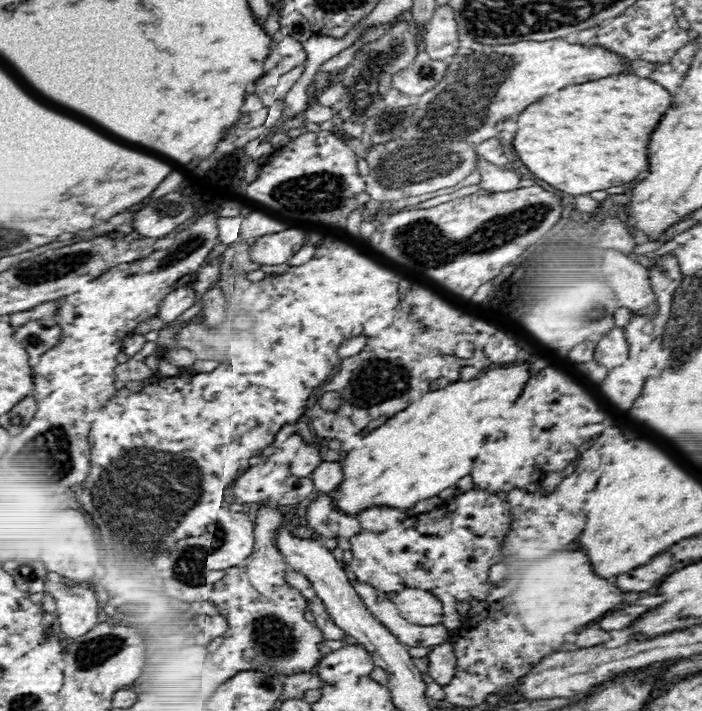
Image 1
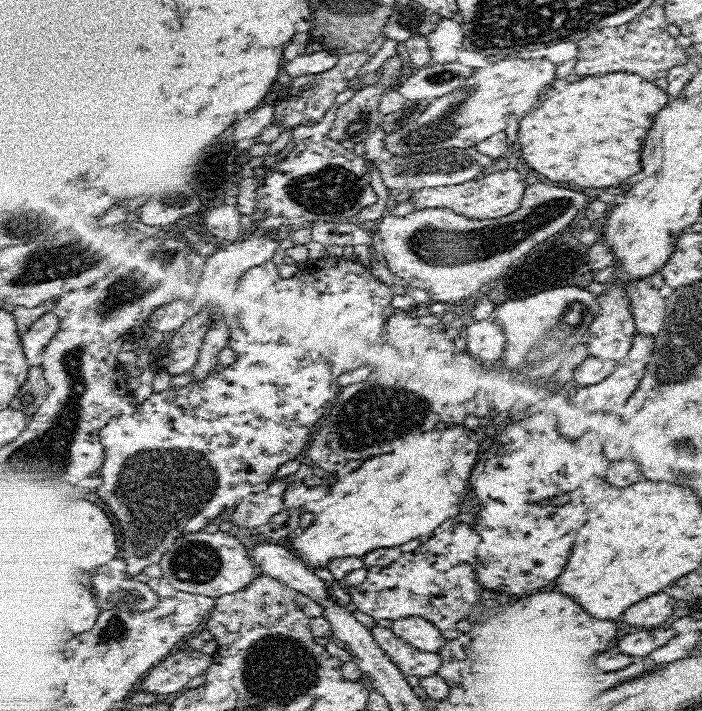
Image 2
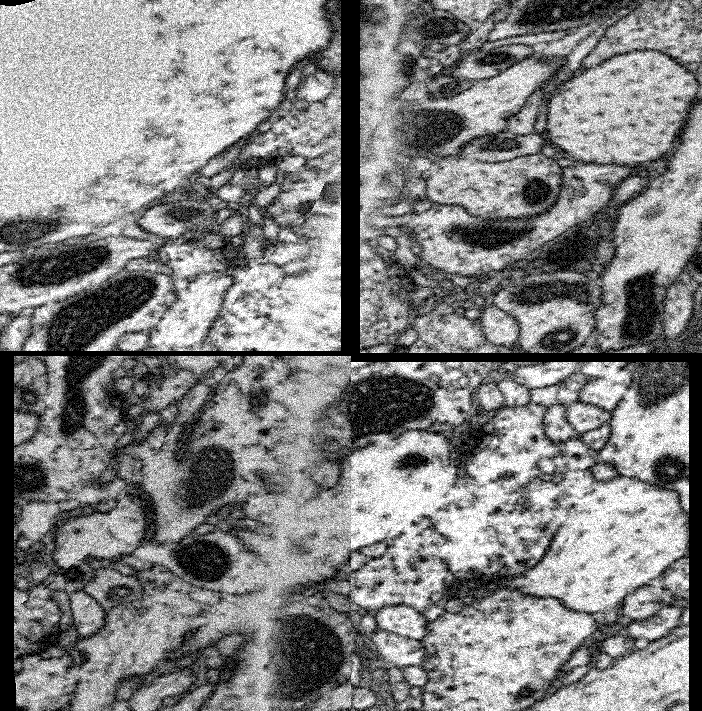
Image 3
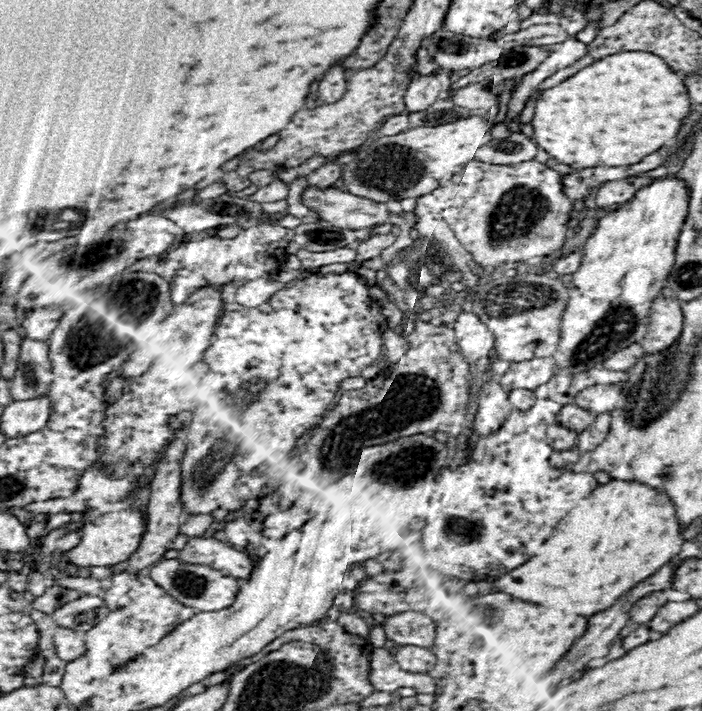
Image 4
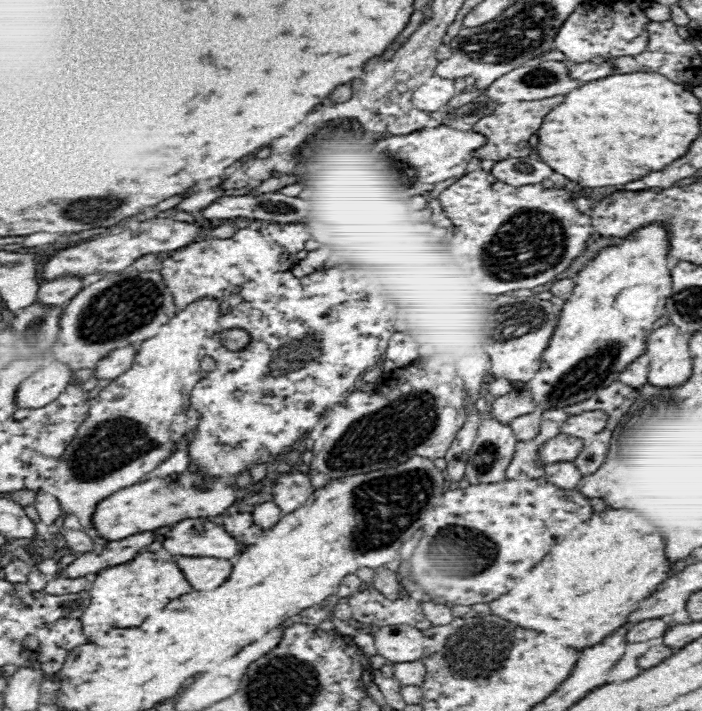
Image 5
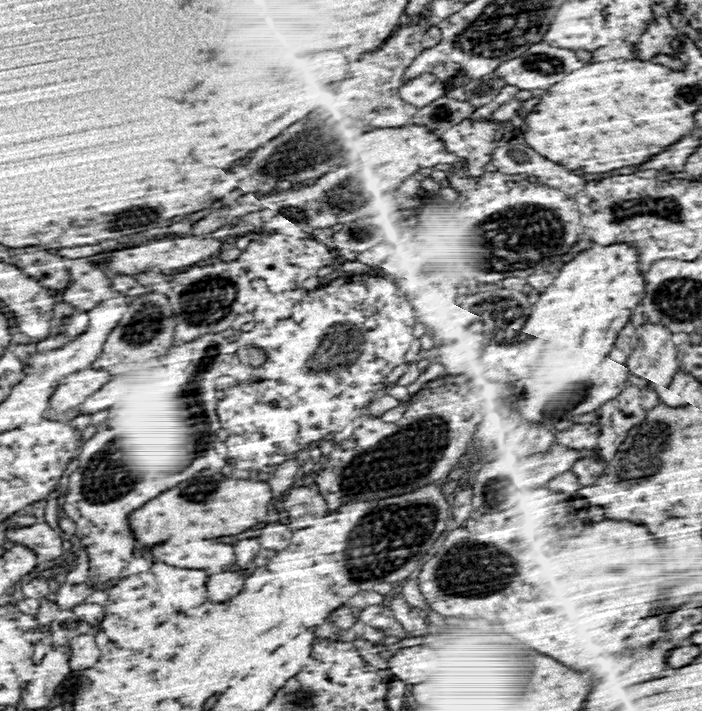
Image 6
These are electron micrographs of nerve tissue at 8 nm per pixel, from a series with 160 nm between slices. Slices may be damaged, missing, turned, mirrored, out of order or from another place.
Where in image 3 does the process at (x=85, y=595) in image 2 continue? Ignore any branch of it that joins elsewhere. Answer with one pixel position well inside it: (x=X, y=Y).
(x=88, y=615)

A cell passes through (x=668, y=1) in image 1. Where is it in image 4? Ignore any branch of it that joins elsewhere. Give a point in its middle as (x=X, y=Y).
(x=649, y=27)

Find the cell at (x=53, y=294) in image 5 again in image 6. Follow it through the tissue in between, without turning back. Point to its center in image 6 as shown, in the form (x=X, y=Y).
(x=91, y=286)

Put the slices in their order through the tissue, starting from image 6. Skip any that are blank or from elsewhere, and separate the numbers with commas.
6, 5, 4, 3, 2, 1

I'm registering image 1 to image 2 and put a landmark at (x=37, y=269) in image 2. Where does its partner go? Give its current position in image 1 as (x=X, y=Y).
(x=30, y=277)

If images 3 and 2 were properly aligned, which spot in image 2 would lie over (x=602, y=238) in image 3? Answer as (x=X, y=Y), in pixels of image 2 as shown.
(x=578, y=256)

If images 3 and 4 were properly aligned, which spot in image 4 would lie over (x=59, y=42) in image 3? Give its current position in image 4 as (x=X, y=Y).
(x=69, y=37)

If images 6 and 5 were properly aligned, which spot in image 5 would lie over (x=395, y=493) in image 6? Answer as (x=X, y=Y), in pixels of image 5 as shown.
(x=379, y=479)

